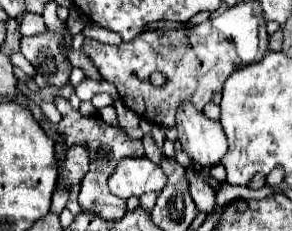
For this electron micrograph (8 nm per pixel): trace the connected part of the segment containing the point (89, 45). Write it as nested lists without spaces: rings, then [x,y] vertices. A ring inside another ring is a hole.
[[[207,20],[195,28],[155,28],[121,46],[85,38],[81,50],[89,56],[103,80],[117,88],[127,108],[161,128],[173,128],[181,102],[189,100],[197,110],[203,110],[211,102],[211,96],[223,88],[227,76],[237,70],[237,62],[229,62],[229,54],[217,54],[209,38],[213,38],[213,26]],[[153,72],[165,76],[163,86],[151,84],[149,76]]]

